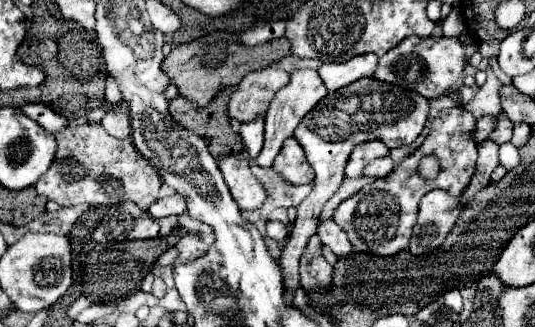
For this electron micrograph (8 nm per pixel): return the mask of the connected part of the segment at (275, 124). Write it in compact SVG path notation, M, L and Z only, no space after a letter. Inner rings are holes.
M303 68L303 70L295 70L295 72L291 74L289 84L283 86L283 88L275 94L275 98L273 98L273 102L271 102L267 114L265 114L265 144L263 144L261 154L255 158L257 166L269 168L269 166L273 164L273 160L275 160L275 156L279 154L283 142L285 142L289 136L293 136L293 132L295 132L295 128L299 126L299 122L303 120L303 116L305 116L309 110L313 110L315 104L317 104L319 100L323 100L325 96L327 96L327 88L323 86L323 80L319 78L317 70L313 70L313 68Z

